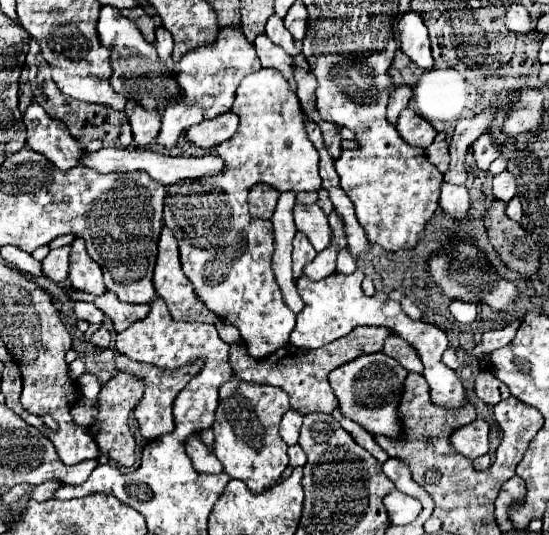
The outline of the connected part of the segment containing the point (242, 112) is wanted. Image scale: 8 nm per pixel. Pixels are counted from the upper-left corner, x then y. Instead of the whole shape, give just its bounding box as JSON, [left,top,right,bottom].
[164,68,320,358]

